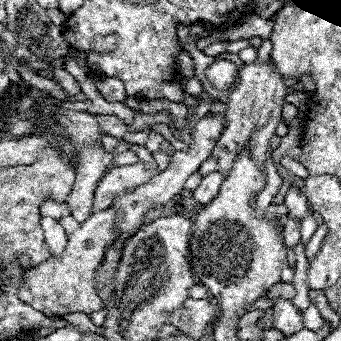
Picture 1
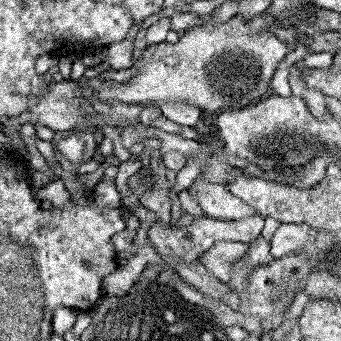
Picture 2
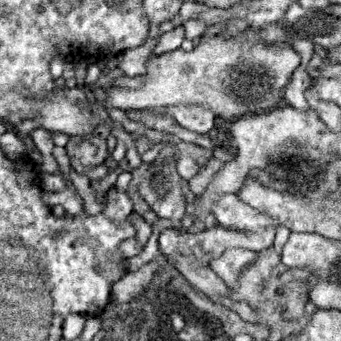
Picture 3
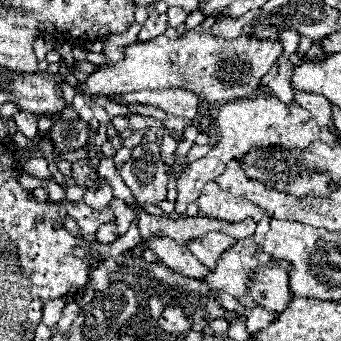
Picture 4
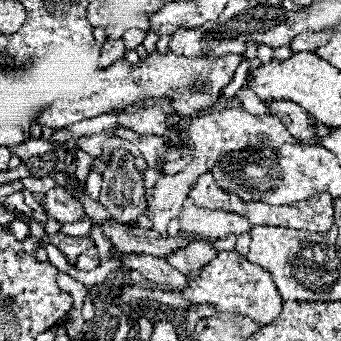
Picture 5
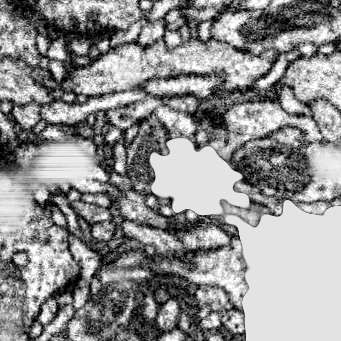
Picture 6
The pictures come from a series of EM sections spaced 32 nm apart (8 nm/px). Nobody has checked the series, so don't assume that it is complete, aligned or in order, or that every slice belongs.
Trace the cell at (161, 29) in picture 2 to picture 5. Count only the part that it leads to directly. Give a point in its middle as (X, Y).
(112, 51)

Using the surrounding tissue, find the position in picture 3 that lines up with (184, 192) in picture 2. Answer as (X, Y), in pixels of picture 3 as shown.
(195, 200)

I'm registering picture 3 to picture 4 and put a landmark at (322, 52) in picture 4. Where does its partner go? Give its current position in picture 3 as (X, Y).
(338, 63)

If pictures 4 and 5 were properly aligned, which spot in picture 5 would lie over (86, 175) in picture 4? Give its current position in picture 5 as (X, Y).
(62, 205)

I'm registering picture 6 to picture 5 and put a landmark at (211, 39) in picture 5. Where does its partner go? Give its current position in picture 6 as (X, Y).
(255, 28)

